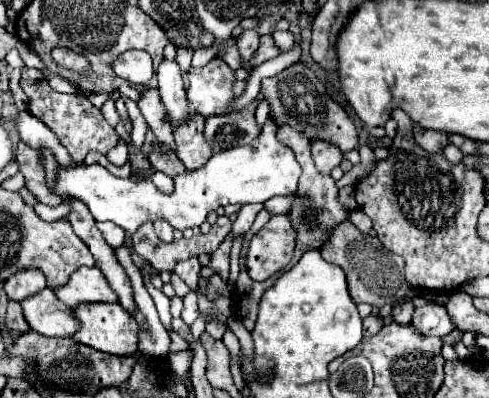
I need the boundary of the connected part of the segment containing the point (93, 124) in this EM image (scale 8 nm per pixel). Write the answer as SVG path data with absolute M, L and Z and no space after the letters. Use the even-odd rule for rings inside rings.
M37 68L21 70L21 88L29 98L29 112L33 116L37 116L39 120L43 120L57 134L59 142L67 148L67 152L71 154L71 158L75 162L83 162L83 158L87 156L89 150L97 150L97 152L105 154L109 148L113 148L117 144L117 140L119 140L117 132L107 124L101 110L95 108L85 96L55 92L49 86L43 72L39 72Z

